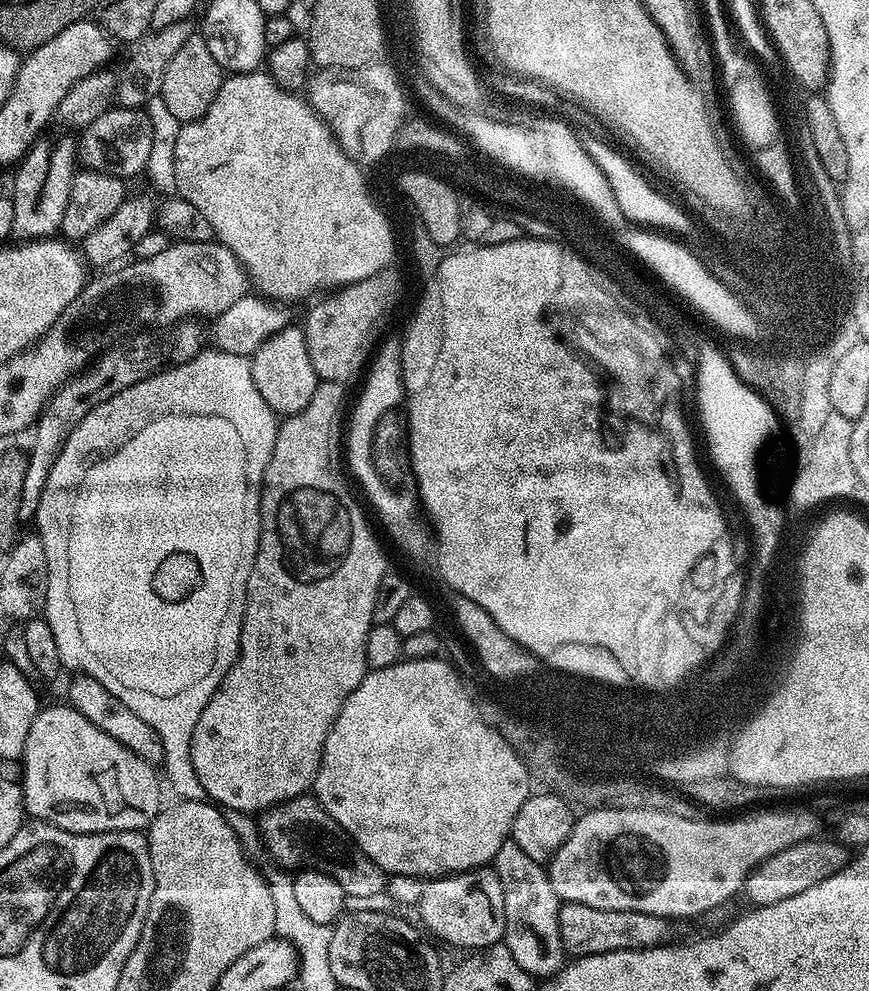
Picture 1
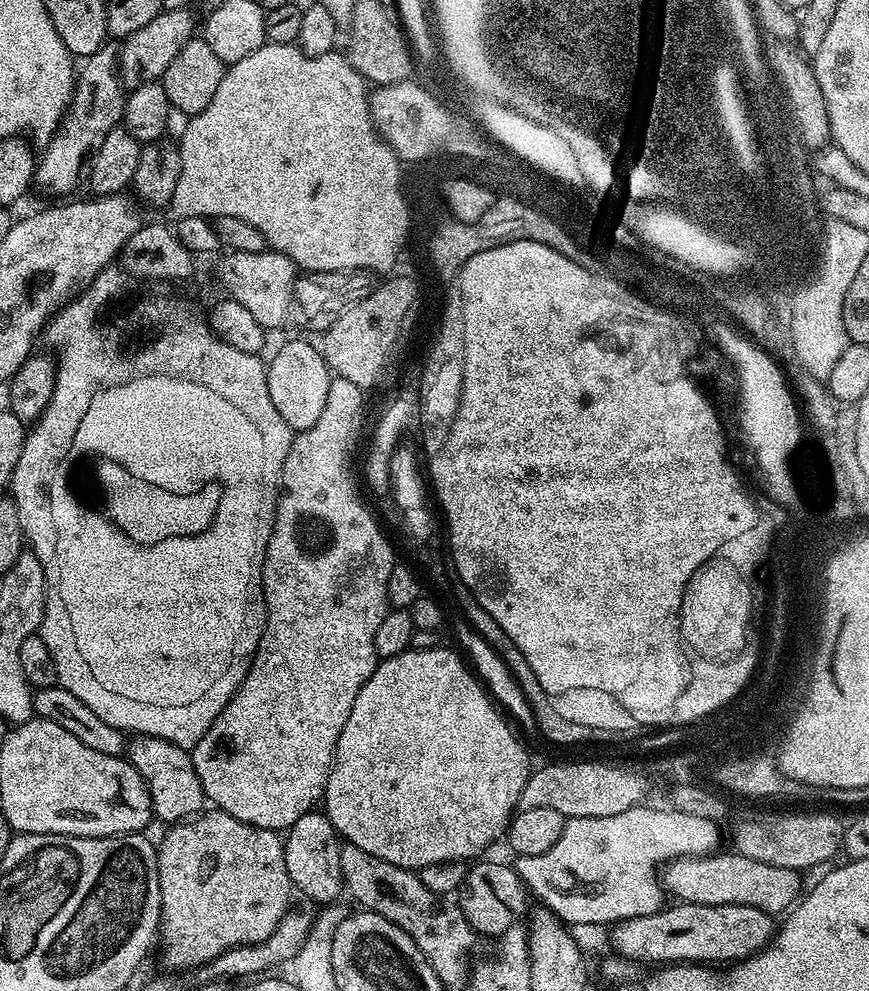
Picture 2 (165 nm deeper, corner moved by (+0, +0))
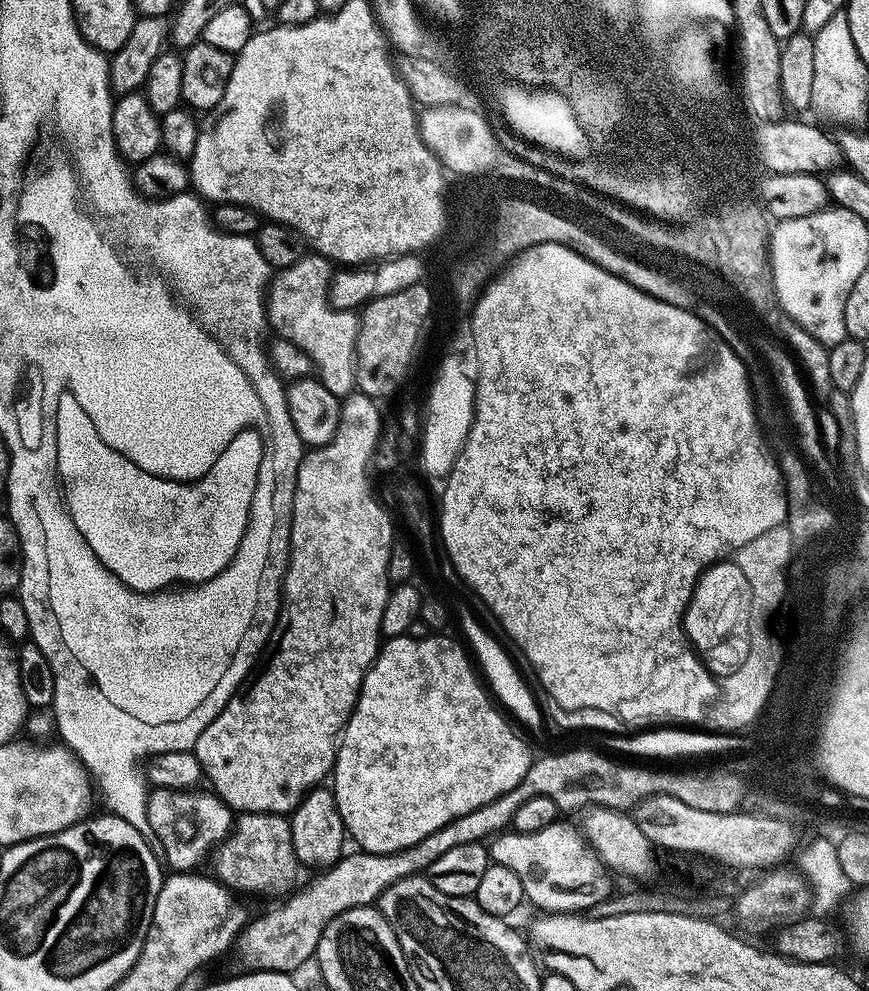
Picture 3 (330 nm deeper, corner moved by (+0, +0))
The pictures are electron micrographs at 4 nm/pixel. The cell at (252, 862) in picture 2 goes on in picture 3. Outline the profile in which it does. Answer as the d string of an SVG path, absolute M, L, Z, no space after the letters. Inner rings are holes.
M271 812L237 815L231 832L215 849L215 856L215 879L233 893L253 892L256 896L283 897L297 887L298 861L294 854L292 826L287 815L273 816Z

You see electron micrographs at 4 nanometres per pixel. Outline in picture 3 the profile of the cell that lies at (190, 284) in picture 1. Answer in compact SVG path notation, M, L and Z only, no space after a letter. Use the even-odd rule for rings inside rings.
M305 254L294 266L281 268L271 277L266 289L266 320L277 337L294 342L312 359L314 372L330 390L330 394L341 398L349 396L356 388L356 339L360 321L355 311L344 311L333 308L329 303L329 284L334 273L333 265L326 257L319 254Z

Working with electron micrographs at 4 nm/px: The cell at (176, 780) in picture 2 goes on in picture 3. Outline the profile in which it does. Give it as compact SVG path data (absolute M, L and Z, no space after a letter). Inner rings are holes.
M153 787L151 791L149 791L148 794L148 821L150 822L150 830L152 831L152 836L154 837L155 843L158 845L160 843L159 851L162 853L164 851L163 859L166 861L168 859L169 869L178 871L178 872L190 872L196 869L199 869L199 864L203 862L204 855L211 853L213 849L215 849L223 840L225 840L228 836L228 833L231 832L232 826L234 823L234 813L231 808L228 807L228 805L223 804L221 802L219 796L213 794L211 791L205 790L205 792L200 792L201 790L174 790L173 788L157 788Z

